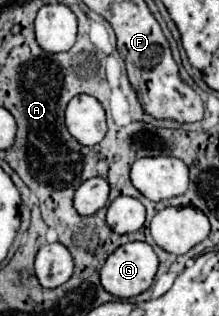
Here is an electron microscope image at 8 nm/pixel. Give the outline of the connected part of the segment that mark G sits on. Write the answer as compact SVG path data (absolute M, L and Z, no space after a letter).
M146 241L120 245L100 271L102 287L122 299L144 293L156 275L158 257Z

